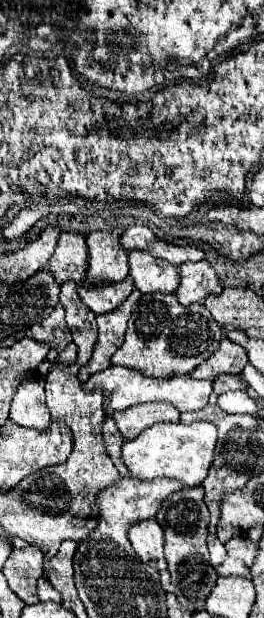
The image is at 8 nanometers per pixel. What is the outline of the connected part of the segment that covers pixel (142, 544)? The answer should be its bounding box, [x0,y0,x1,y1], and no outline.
[128,517,168,571]

